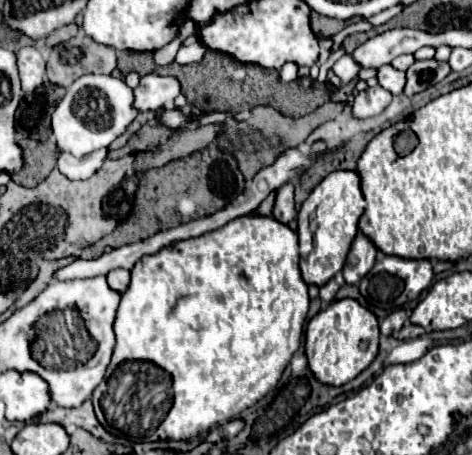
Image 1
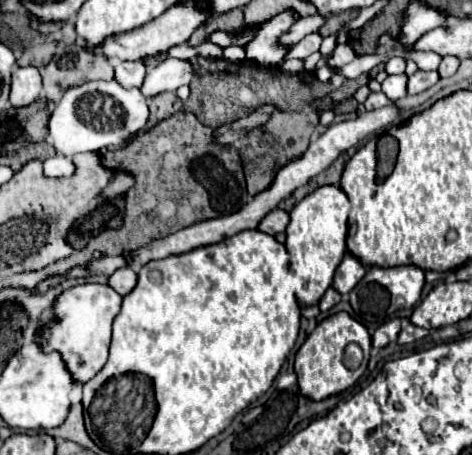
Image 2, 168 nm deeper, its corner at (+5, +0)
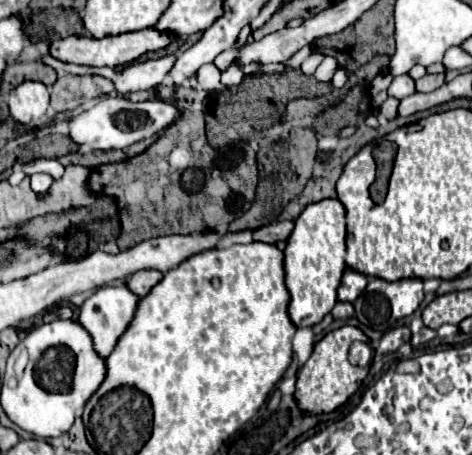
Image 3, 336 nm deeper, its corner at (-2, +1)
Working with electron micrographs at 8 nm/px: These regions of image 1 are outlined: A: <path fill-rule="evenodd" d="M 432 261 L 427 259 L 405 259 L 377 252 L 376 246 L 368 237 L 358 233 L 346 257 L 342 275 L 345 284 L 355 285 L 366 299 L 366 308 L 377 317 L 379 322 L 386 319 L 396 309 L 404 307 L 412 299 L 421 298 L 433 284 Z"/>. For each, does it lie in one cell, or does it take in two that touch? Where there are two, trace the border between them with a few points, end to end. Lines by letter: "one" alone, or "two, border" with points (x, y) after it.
A: two, border (377, 252), (371, 268), (357, 285)

